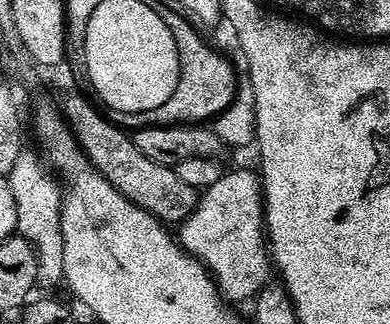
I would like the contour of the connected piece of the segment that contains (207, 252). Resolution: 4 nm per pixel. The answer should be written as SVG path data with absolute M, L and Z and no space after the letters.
M248 169L221 172L218 183L199 194L196 210L179 229L178 240L187 252L205 263L213 261L210 269L217 282L232 281L233 302L255 298L269 284L270 249L266 244L264 190L253 170L252 173Z

